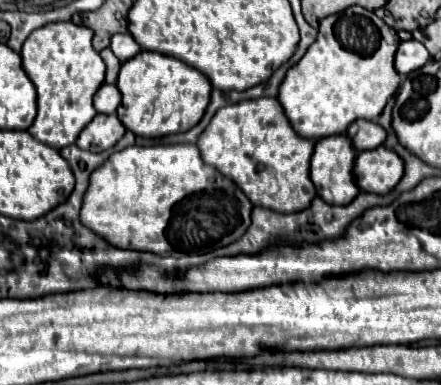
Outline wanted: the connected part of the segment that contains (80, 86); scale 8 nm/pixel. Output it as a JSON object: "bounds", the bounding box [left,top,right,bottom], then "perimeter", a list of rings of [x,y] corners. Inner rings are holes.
{"bounds":[22,23,106,149],"perimeter":[[[48,23],[30,33],[22,45],[22,67],[38,91],[38,115],[28,129],[38,141],[62,149],[72,145],[80,131],[94,119],[92,97],[104,83],[106,65],[92,47],[92,31],[84,25]]]}

